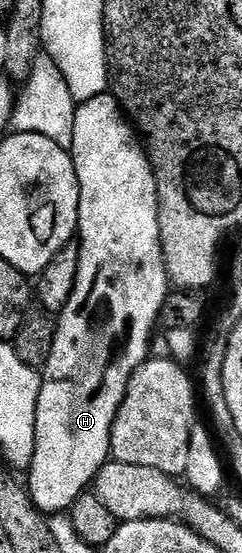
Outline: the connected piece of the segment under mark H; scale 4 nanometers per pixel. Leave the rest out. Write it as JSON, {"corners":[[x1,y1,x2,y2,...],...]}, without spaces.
{"corners":[[112,94,77,104,71,155,79,178,76,230,79,268,71,298,67,298,67,306,63,306,55,320,57,333,51,346,51,358,43,369,35,414,35,454,27,469,29,497,34,506,46,514,61,514,72,509,82,492,96,480,101,467,110,463,113,422,136,368,150,359,153,327,158,327,161,307,171,291,161,249,153,164,138,133,122,112,121,103]]}

